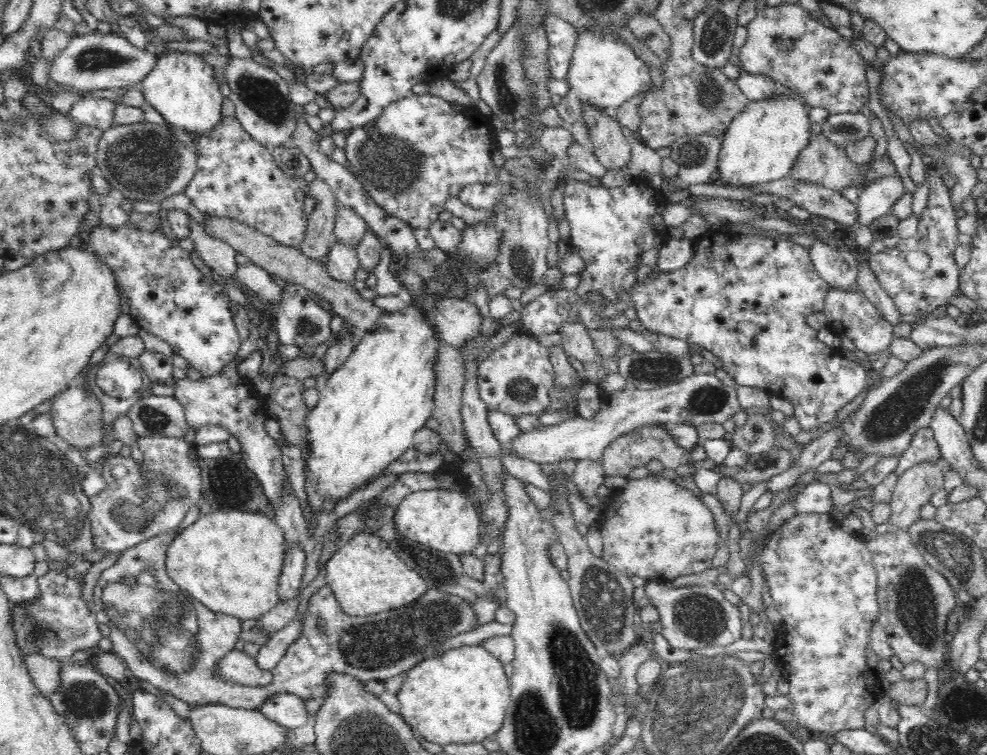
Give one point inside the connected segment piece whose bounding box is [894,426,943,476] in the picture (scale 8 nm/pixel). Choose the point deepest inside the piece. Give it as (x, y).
(923, 448)

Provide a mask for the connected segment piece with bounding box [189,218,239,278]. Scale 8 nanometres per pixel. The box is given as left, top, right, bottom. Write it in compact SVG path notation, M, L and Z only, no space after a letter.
M193 218L190 221L190 230L189 237L200 260L223 278L237 278L239 264L235 256L238 252L230 244L210 236Z

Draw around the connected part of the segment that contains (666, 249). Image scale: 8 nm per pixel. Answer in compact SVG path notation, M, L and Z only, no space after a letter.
M668 237L658 251L659 270L668 272L686 266L694 256L695 243L695 240L686 237L681 239Z

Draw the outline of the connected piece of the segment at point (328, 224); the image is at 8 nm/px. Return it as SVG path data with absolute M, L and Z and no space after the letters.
M318 177L309 183L308 193L317 203L308 216L306 236L299 248L308 258L319 261L337 241L334 228L338 201L330 185Z

